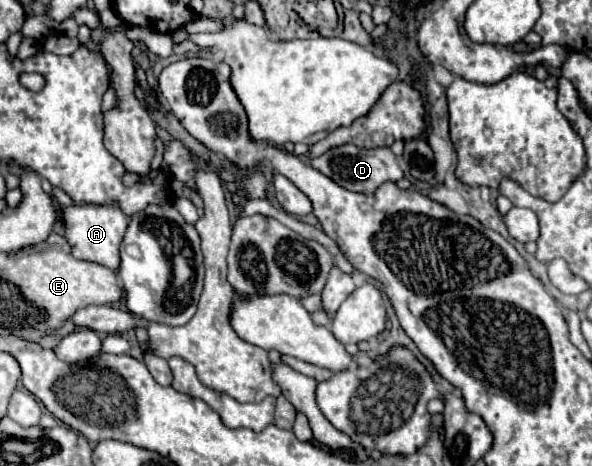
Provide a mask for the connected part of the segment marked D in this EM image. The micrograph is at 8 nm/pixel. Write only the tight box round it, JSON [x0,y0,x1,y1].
[311,145,403,193]

